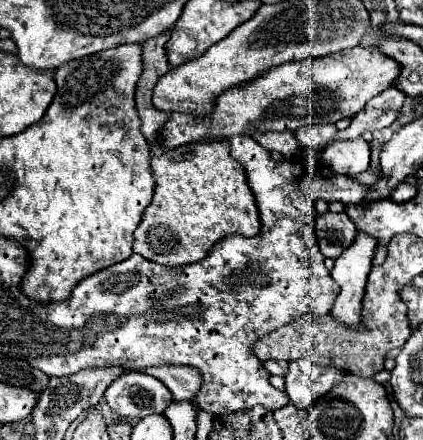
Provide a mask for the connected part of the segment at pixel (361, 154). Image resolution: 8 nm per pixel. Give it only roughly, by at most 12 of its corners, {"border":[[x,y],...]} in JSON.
{"border":[[363,137],[335,141],[323,163],[343,175],[369,169],[369,143]]}

